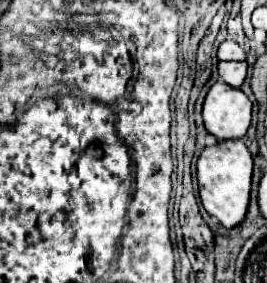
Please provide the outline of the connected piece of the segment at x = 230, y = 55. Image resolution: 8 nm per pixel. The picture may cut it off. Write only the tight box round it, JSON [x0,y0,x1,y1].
[217,41,245,61]

